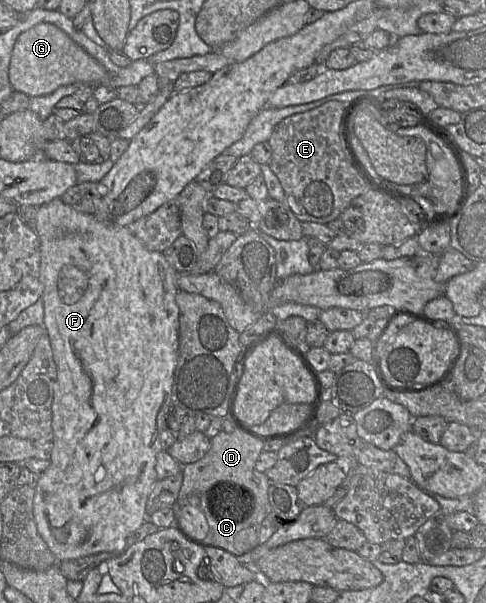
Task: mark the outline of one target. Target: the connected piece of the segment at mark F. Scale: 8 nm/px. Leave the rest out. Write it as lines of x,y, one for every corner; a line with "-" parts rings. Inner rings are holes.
60,198
44,204
37,209
36,225
34,227
40,241
40,276
44,285
42,300
44,302
44,328
49,336
54,361
57,367
57,379
54,385
54,397
52,402
52,428
53,428
53,449
49,459
48,469
37,478
35,482
35,495
33,500
33,514
37,530
42,539
47,544
50,551
55,555
58,561
76,559
100,552
124,552
127,549
126,538
129,534
138,529
146,520
146,503
156,482
158,481
156,472
157,455
162,450
160,445
160,433
166,428
166,416
171,404
171,388
173,384
173,375
178,363
179,348
179,307
176,303
176,294
179,291
176,280
178,272
169,264
162,252
150,251
143,243
135,237
127,227
115,227
106,225
97,220
94,214
86,214
74,210
65,204

